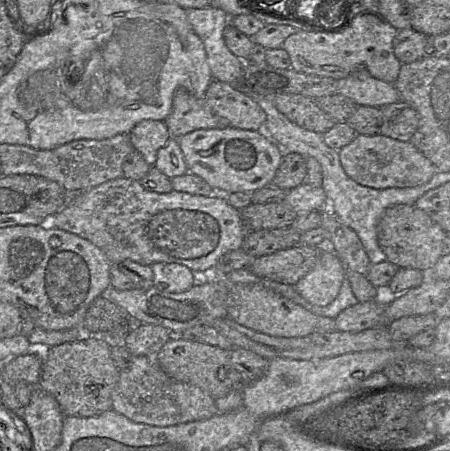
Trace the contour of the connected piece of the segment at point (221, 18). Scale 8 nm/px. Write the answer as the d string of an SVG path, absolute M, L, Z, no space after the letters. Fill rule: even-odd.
M214 7L185 11L188 22L204 45L212 78L236 87L246 62L232 54L225 45L223 33L230 25L230 17Z

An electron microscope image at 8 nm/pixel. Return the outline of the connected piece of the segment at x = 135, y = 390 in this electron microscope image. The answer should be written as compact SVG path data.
M132 356L131 365L119 373L112 409L133 422L159 427L206 420L218 414L214 398L197 386L170 378L155 356Z

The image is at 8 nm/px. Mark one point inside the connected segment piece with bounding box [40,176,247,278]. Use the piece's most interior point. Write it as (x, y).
(126, 222)

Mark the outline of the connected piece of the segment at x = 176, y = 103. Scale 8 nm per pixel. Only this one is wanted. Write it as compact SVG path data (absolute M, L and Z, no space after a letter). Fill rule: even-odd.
M178 88L173 95L172 109L164 120L170 138L180 137L200 129L223 129L229 126L227 120L221 118L205 108L202 99L193 97L185 88Z

